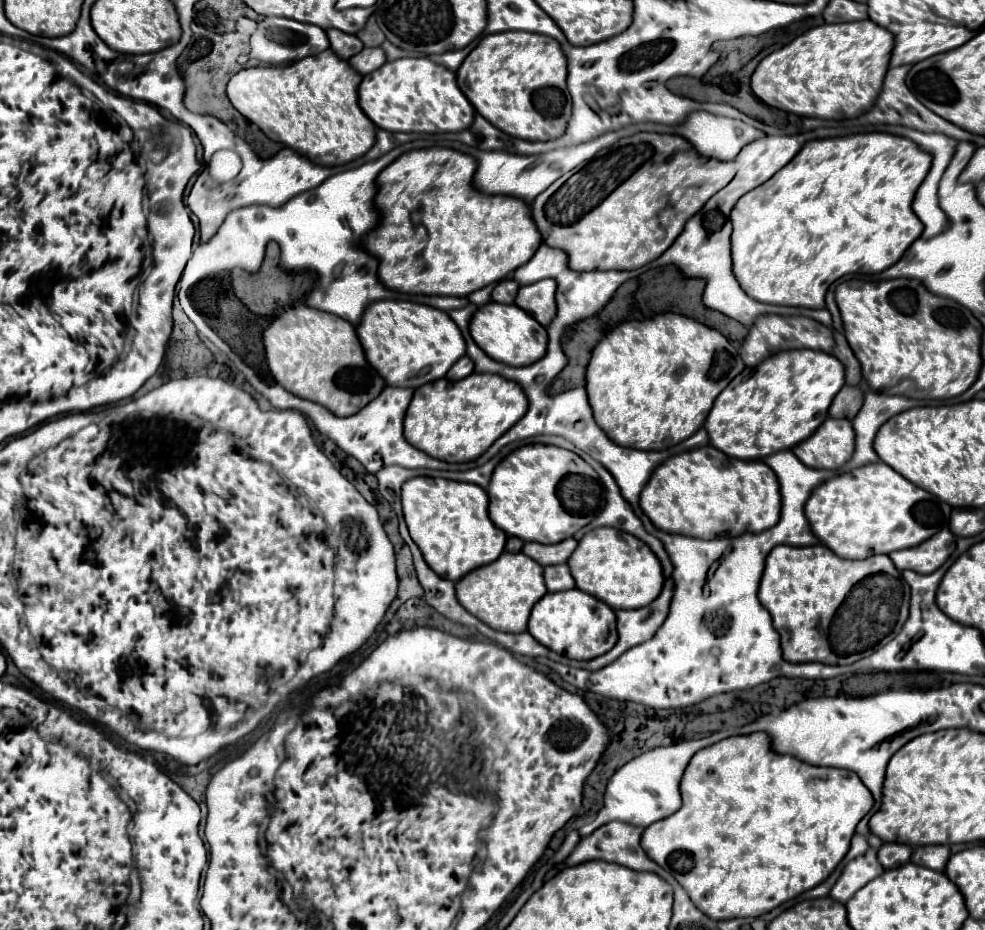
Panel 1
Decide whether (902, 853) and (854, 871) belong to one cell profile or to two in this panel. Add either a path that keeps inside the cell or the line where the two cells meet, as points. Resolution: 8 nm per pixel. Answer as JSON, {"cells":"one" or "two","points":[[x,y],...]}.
{"cells":"two","points":[[883,842],[882,846],[878,849],[877,858],[880,862],[880,865],[885,870]]}

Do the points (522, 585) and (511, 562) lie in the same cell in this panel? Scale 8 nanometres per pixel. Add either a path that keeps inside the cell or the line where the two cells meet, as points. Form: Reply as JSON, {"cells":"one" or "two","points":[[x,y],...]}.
{"cells":"one","points":[[520,583]]}

